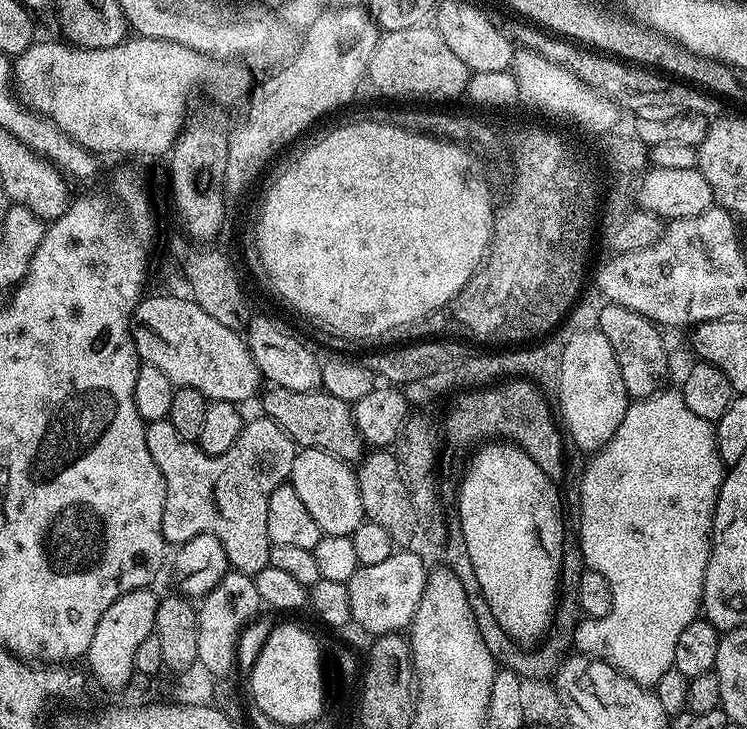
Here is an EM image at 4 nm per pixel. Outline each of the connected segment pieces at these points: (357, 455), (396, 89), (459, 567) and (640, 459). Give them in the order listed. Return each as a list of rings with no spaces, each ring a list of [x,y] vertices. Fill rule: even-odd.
[[[275,386],[267,390],[268,393],[263,393],[263,415],[282,426],[282,430],[286,430],[288,437],[300,448],[322,448],[345,462],[359,461],[365,455],[366,445],[356,428],[352,405],[342,398],[334,398],[323,390],[299,392]]]
[[[428,24],[398,26],[378,41],[367,72],[369,81],[388,96],[462,96],[468,89],[470,69]]]
[[[449,511],[447,513],[447,523],[448,529],[446,530],[446,542],[442,560],[449,570],[455,572],[458,582],[462,582],[462,590],[466,590],[470,610],[474,610],[474,622],[478,626],[478,634],[482,634],[482,642],[486,642],[486,650],[490,650],[490,654],[496,659],[496,663],[500,668],[505,668],[514,674],[518,674],[521,681],[545,679],[549,675],[547,673],[549,653],[544,650],[540,653],[527,652],[524,649],[527,647],[521,646],[517,641],[510,639],[506,634],[506,630],[502,630],[502,626],[498,626],[498,618],[494,618],[494,614],[490,614],[490,606],[486,606],[486,598],[482,598],[480,593],[478,578],[474,578],[472,573],[474,565],[470,562],[470,549],[467,548],[466,538],[462,535],[462,518],[459,511]]]
[[[661,390],[655,396],[648,396],[644,400],[632,400],[618,430],[614,430],[614,438],[610,438],[610,442],[606,442],[603,448],[589,459],[592,461],[588,465],[583,465],[581,478],[579,517],[582,554],[587,567],[602,574],[606,578],[606,582],[610,582],[612,599],[616,605],[611,616],[603,616],[599,623],[581,625],[577,639],[581,648],[596,650],[611,657],[616,664],[620,665],[620,668],[627,669],[630,679],[643,686],[655,686],[658,678],[662,678],[662,674],[666,674],[666,670],[674,667],[674,650],[678,646],[678,637],[682,635],[682,630],[686,630],[686,626],[690,626],[692,620],[701,615],[704,599],[704,575],[708,565],[708,555],[712,549],[712,515],[716,509],[720,487],[726,475],[724,459],[718,454],[713,421],[698,418],[698,414],[694,414],[694,410],[690,410],[690,406],[686,406],[683,391],[668,391]]]

